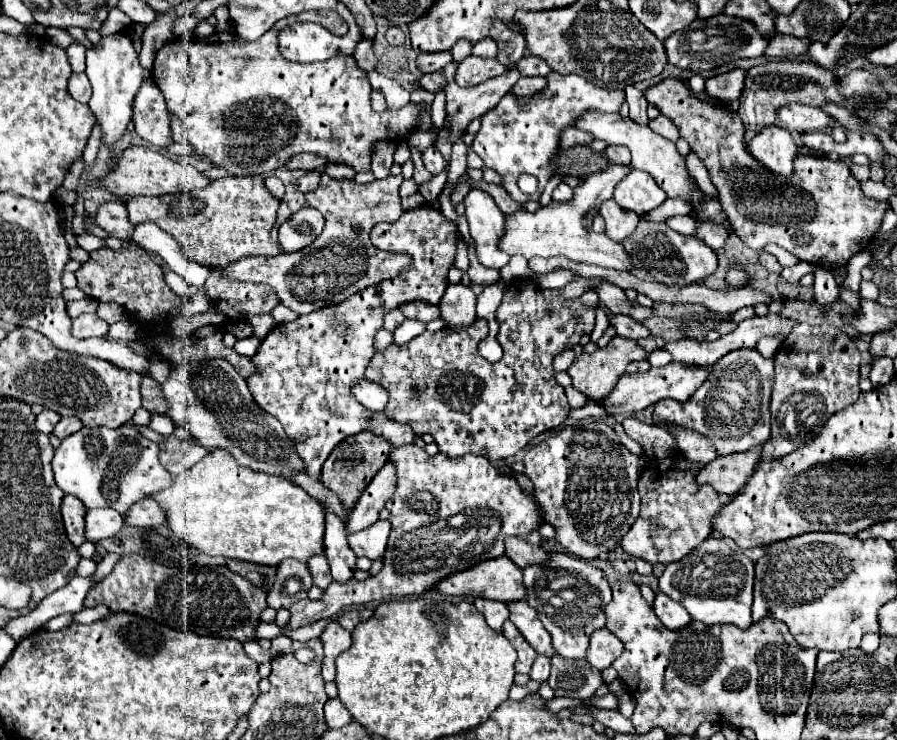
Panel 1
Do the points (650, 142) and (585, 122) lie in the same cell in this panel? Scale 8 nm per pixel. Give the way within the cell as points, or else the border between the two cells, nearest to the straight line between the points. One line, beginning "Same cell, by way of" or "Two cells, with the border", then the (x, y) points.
Same cell, by way of (618, 135)

